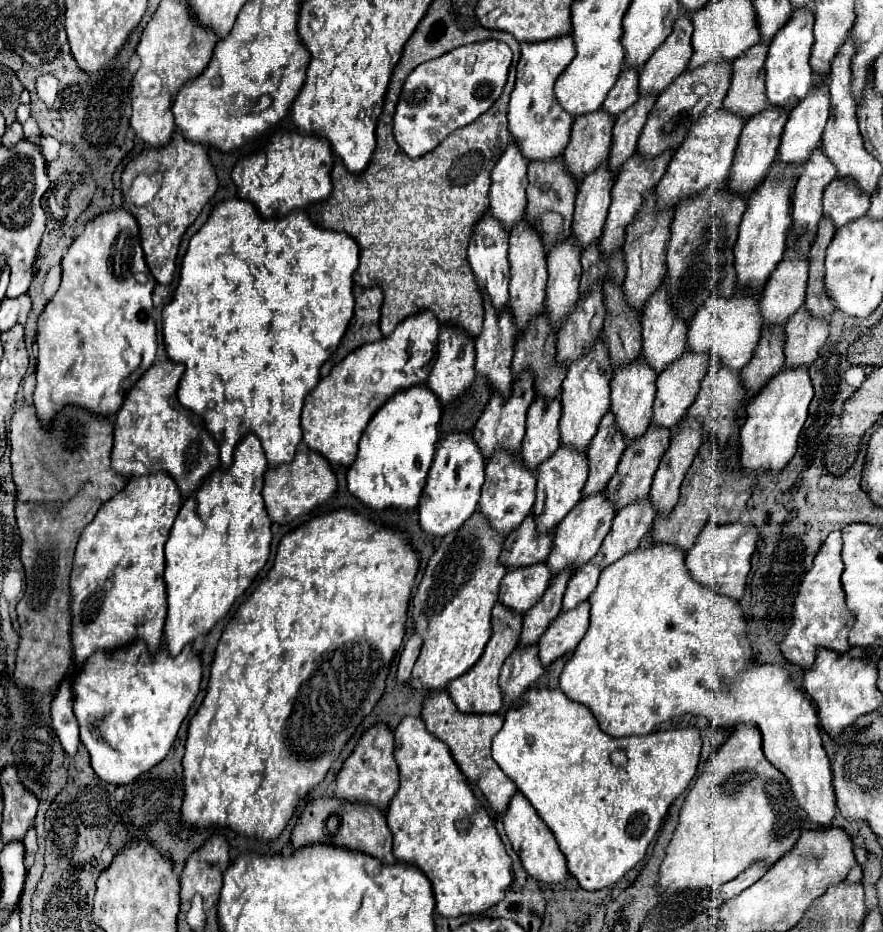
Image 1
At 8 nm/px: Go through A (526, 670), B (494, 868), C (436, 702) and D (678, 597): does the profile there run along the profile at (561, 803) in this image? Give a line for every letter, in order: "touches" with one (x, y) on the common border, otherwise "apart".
A: touches (520, 697)
B: apart
C: touches (495, 760)
D: touches (597, 720)

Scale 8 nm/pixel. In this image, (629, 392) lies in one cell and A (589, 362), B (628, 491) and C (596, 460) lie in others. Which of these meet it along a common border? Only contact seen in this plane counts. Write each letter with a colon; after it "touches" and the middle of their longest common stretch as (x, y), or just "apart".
A: touches (610, 390)
B: touches (640, 437)
C: touches (617, 427)

